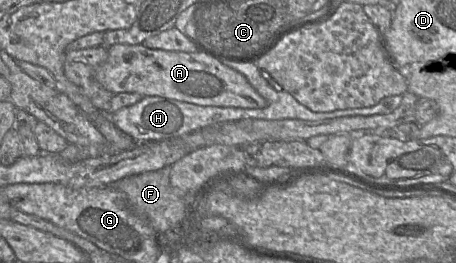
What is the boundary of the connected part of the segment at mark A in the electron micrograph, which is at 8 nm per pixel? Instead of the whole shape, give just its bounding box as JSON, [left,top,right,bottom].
[95,44,267,109]

